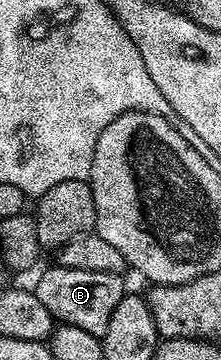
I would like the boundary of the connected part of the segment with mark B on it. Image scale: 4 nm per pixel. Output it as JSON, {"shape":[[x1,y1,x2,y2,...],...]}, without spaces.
{"shape":[[54,264,35,284,35,292,39,303,51,311,51,315,62,325,83,327,83,331,91,331,91,335,102,338,111,322,111,315,118,307,119,301,127,294,125,277,120,273,104,273,103,271,75,271,59,264]]}

